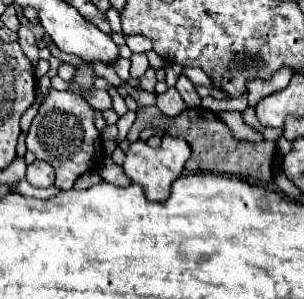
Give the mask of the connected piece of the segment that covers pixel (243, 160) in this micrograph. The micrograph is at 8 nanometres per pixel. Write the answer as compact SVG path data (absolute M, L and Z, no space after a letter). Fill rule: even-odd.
M143 106L137 110L137 118L145 116L145 122L149 122L155 128L161 128L169 136L181 136L191 146L191 158L185 164L185 170L203 170L213 174L239 174L247 178L257 178L259 182L269 182L273 178L271 164L277 150L275 140L263 140L263 142L241 142L235 140L231 130L221 122L221 118L205 108L187 108L175 118L163 116L155 106ZM257 152L257 154L255 154Z

